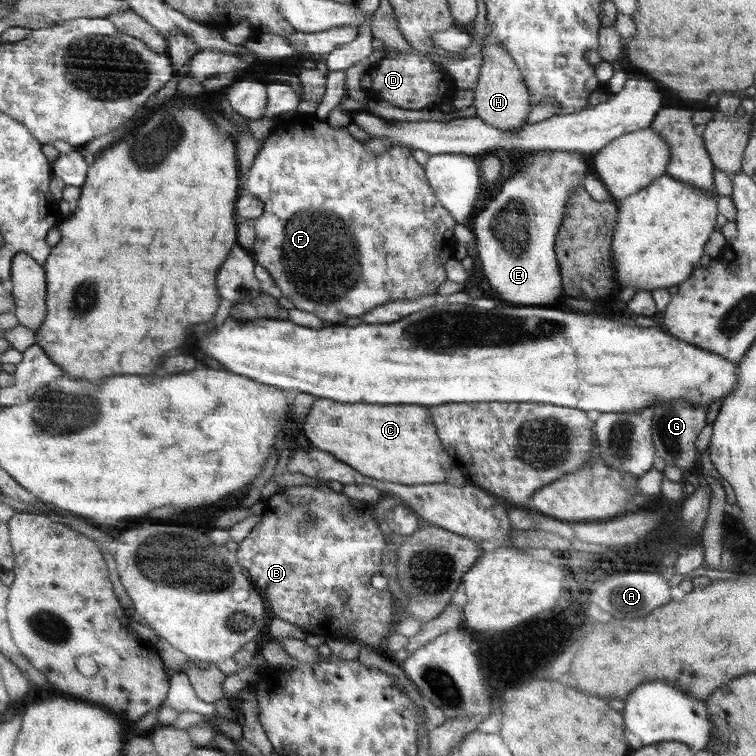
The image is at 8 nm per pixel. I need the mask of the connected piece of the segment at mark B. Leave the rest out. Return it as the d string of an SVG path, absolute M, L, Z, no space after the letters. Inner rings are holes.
M326 484L284 487L266 500L262 519L239 543L235 555L240 556L240 566L251 574L249 578L254 582L256 590L263 595L273 617L299 626L308 635L323 636L326 640L342 638L336 634L338 630L346 626L356 626L350 627L350 632L358 632L358 642L372 648L384 646L384 641L387 641L397 623L399 606L388 588L376 590L370 584L370 578L382 572L382 555L388 547L384 527L376 525L372 517L380 500L382 497L378 502L354 500L330 489ZM305 512L311 516L311 520L315 520L311 527L305 527L301 523Z

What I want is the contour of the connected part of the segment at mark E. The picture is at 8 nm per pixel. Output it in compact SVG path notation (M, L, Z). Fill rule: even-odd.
M555 150L525 151L513 166L512 175L500 186L500 191L488 202L475 219L471 231L477 242L477 258L491 286L491 295L500 294L502 302L524 306L557 307L563 294L562 275L559 271L555 241L564 221L569 196L577 186L583 186L590 168L579 152Z

